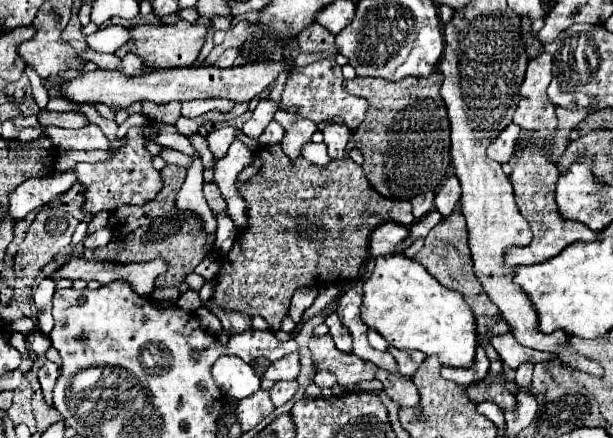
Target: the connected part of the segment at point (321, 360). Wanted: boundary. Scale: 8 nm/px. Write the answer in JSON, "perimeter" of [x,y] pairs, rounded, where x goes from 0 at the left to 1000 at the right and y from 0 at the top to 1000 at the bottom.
{"perimeter":[[[538,763],[506,772],[506,804],[515,826],[515,845],[538,845],[551,863],[551,877],[568,895],[577,895],[577,881],[591,868],[610,868],[613,836],[577,808],[555,804]]]}

